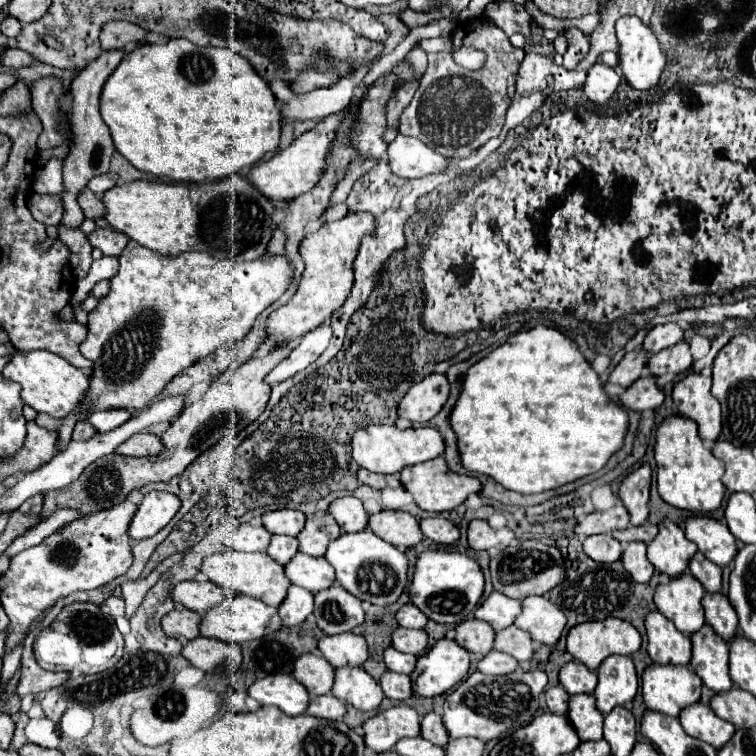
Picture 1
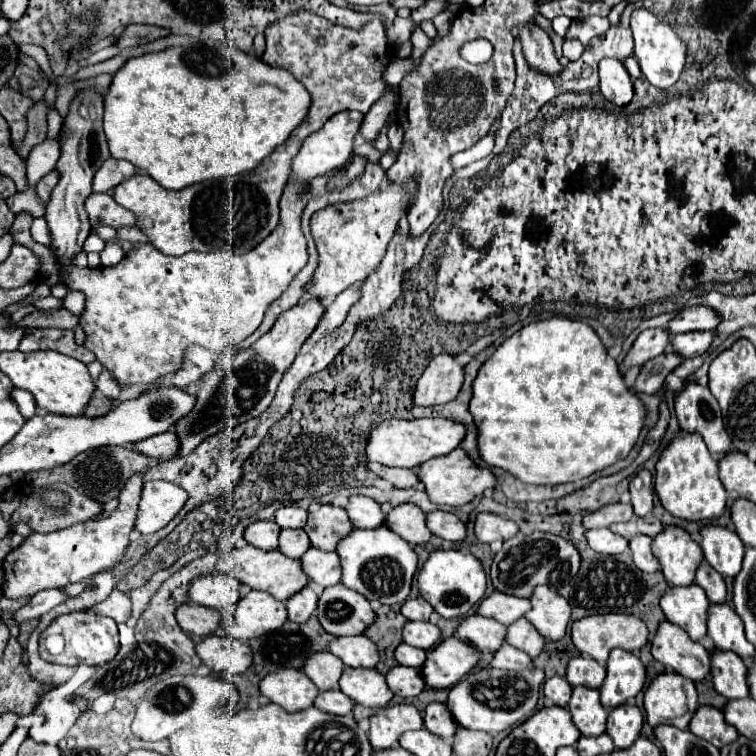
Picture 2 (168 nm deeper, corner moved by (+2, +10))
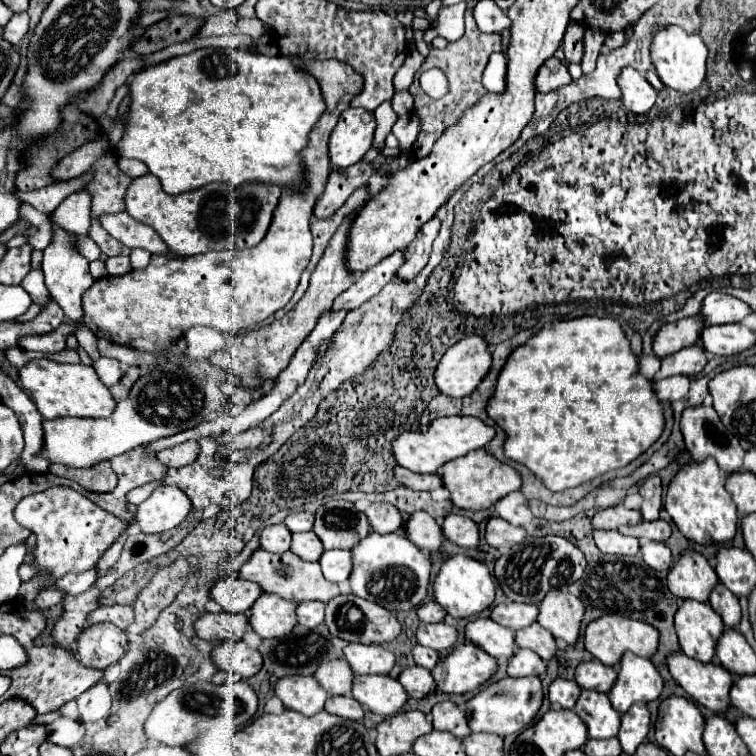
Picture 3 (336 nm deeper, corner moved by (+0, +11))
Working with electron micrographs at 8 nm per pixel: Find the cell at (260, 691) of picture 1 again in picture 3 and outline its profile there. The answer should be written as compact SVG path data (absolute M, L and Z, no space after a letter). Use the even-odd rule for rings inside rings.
M282 677L276 685L276 695L282 699L286 709L298 711L302 715L316 715L324 709L326 693L314 677Z

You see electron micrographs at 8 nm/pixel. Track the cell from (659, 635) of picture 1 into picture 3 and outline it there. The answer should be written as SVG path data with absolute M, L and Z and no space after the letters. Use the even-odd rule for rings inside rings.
M680 651L668 657L668 669L694 703L704 705L716 715L728 711L732 675L718 663L700 665L700 661L692 661Z

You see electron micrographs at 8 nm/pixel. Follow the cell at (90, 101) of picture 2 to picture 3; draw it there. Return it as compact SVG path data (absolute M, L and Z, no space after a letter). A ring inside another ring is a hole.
M54 225L54 239L52 239L50 247L44 251L42 271L44 271L46 287L48 287L50 295L52 295L52 299L62 307L66 319L74 321L74 323L80 323L82 317L84 317L82 295L84 295L86 289L92 287L94 279L92 279L92 275L88 271L88 261L82 255L78 255L78 251L74 249L74 235L72 233L66 233L64 229Z

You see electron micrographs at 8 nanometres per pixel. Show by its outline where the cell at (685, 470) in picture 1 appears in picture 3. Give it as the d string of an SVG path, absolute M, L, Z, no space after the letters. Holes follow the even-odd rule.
M704 461L704 465L690 463L678 471L678 475L672 479L664 509L680 529L684 537L698 545L710 545L710 543L728 543L734 539L738 529L738 511L730 497L730 493L724 489L726 477L720 477L720 467L716 461Z

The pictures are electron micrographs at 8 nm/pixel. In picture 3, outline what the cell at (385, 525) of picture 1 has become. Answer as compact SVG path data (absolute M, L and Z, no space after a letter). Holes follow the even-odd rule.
M424 511L412 513L404 523L404 531L406 537L424 551L438 551L442 547L442 527Z

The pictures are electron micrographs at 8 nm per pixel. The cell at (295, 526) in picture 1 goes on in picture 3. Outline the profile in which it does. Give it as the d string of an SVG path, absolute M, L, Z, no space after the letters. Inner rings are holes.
M290 513L286 517L286 527L296 533L296 531L312 531L314 525L314 515L312 513Z

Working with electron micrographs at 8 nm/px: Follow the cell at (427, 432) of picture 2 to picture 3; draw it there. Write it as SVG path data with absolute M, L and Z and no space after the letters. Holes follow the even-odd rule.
M440 417L434 419L428 427L428 431L416 431L416 433L402 433L394 441L394 455L398 465L414 471L414 473L438 473L438 469L456 459L462 457L474 449L486 447L494 439L496 431L494 427L486 425L484 421L476 417Z

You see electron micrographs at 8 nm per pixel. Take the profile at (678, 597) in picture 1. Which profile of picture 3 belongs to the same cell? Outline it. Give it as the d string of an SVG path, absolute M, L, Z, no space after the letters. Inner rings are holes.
M684 601L674 621L680 649L692 659L712 663L718 639L724 633L720 615L710 605L700 605L700 601Z

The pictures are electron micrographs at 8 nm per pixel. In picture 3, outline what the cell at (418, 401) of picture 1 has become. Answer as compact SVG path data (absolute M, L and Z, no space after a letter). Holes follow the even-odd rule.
M480 335L466 337L452 345L436 367L436 385L450 397L470 395L492 367L488 341Z

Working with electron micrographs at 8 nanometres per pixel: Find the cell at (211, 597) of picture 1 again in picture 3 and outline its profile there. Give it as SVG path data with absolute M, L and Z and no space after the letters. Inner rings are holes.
M240 577L220 579L210 591L210 597L228 613L248 613L260 595L262 589L258 583Z

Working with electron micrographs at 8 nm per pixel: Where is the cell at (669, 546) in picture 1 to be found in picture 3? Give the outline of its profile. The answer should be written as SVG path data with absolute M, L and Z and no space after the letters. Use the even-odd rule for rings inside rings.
M684 551L668 573L668 589L678 599L694 599L708 603L708 597L716 583L716 571L696 551Z

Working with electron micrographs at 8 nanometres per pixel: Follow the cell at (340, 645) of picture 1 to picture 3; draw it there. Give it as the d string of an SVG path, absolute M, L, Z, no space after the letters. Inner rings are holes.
M350 643L344 647L344 659L356 675L388 675L394 667L394 655L380 645Z

